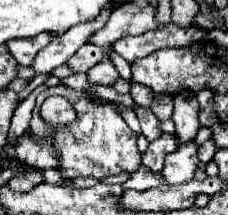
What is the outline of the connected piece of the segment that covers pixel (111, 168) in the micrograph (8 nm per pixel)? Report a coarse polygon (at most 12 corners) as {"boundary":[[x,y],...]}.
{"boundary":[[66,85],[40,93],[30,133],[46,135],[40,105],[66,97],[76,129],[60,151],[70,179],[140,167],[138,135],[118,105]]}

